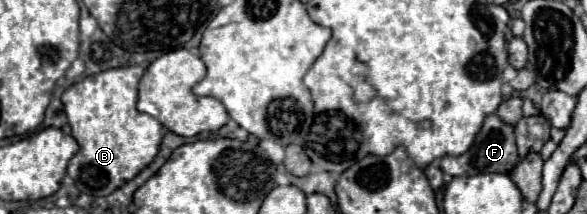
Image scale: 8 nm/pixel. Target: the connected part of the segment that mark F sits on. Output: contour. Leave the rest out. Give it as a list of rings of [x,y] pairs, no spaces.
[[[496,113],[488,115],[484,121],[484,127],[476,135],[474,145],[458,157],[442,157],[440,169],[450,175],[478,175],[478,173],[510,173],[516,163],[520,161],[514,141],[514,127],[506,125]]]

